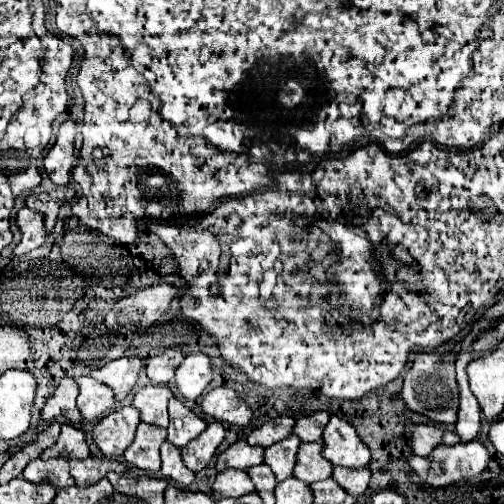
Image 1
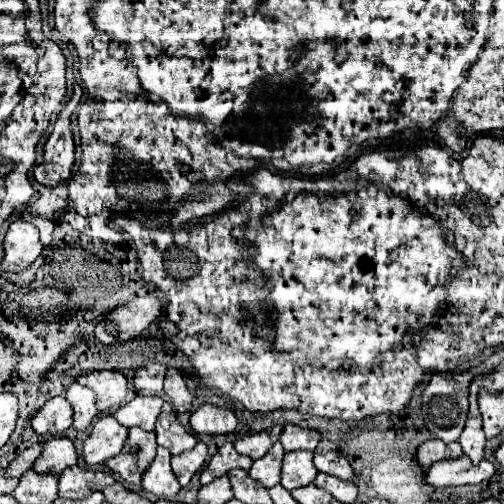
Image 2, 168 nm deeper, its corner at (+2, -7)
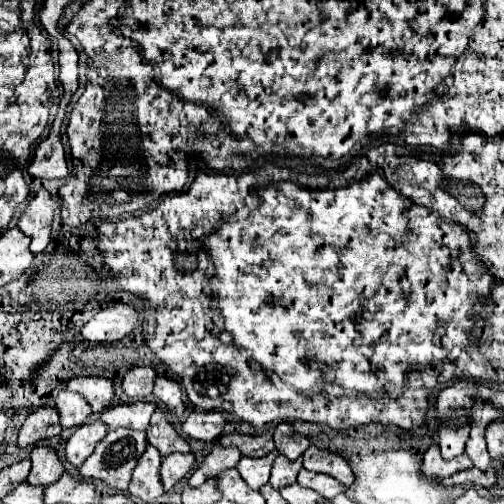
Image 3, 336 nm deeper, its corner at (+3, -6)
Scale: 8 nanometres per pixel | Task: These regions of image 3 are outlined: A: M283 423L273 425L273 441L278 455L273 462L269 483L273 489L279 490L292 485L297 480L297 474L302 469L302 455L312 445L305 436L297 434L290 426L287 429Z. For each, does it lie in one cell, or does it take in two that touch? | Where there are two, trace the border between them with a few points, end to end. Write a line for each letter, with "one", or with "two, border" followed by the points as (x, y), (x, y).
A: two, border (278, 454), (281, 453), (290, 460), (298, 457), (301, 458)

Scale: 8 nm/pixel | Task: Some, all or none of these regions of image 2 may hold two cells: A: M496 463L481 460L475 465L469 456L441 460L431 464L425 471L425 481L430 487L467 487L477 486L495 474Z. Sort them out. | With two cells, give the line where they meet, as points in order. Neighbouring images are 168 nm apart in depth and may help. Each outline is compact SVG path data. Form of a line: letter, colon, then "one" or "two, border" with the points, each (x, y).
A: one

